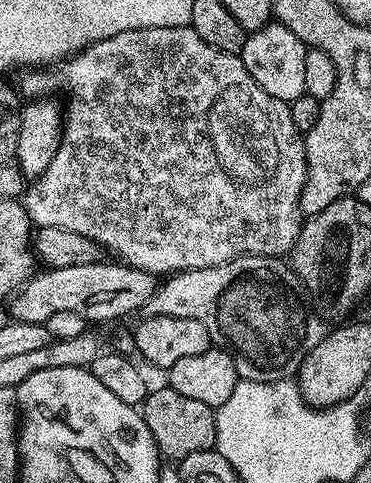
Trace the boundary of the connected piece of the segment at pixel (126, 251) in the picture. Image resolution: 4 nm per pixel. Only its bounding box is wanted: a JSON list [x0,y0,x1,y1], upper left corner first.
[22,26,308,274]

